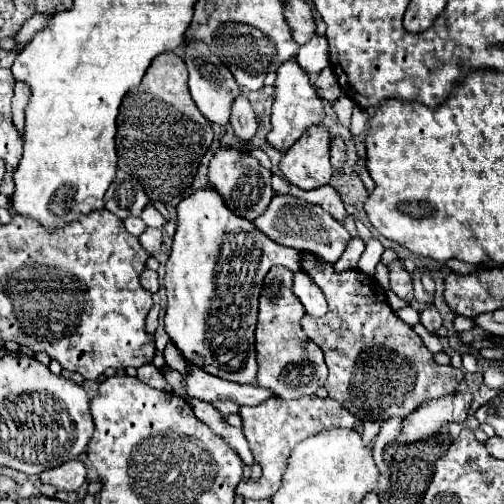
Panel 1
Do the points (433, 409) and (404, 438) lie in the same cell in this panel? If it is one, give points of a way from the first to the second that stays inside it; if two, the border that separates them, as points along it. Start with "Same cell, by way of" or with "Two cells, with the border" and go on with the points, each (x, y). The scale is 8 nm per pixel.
Same cell, by way of (419, 424)

